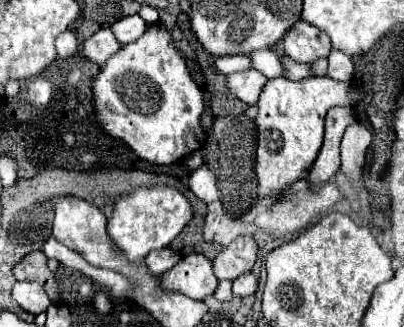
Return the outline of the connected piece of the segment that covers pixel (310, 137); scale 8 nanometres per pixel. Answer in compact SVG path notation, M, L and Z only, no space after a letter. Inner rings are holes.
M285 77L269 79L257 101L257 179L259 195L275 193L279 197L287 185L301 179L313 165L323 143L323 121L331 107L353 105L361 99L361 91L351 83L341 83L331 77L309 77L303 81L289 81Z

